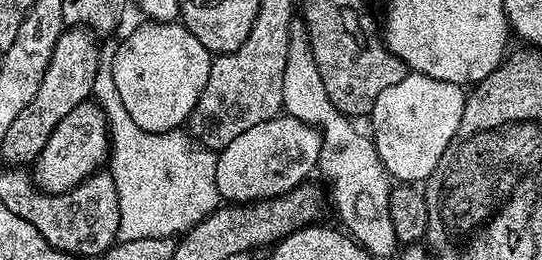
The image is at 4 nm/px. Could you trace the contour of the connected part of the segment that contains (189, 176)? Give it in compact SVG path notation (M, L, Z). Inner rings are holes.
M103 65L99 69L92 98L100 104L109 122L111 154L107 167L119 193L118 240L180 237L217 210L222 198L215 181L217 155L214 152L189 133L156 135L139 129L139 125L131 121L131 113L127 113L123 106L119 89L115 89L112 66Z

